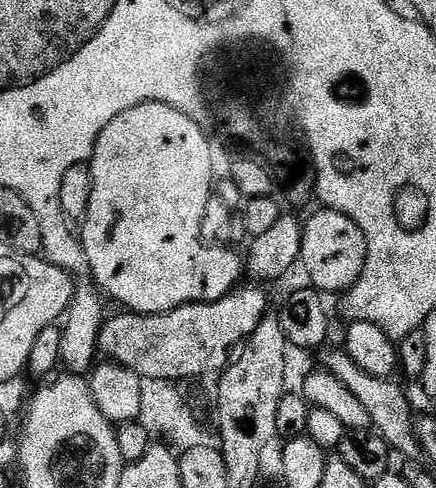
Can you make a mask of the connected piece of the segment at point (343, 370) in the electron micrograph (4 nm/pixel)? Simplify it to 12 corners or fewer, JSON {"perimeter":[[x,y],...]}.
{"perimeter":[[345,348],[323,355],[391,450],[417,458],[416,413],[397,380],[368,375]]}

